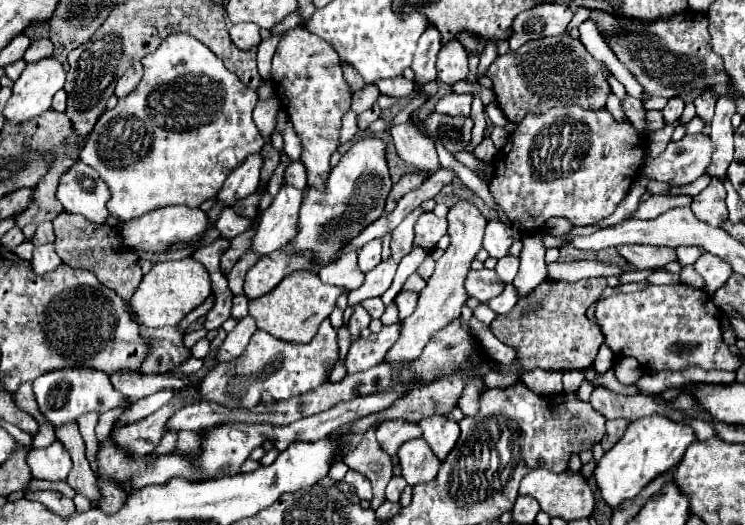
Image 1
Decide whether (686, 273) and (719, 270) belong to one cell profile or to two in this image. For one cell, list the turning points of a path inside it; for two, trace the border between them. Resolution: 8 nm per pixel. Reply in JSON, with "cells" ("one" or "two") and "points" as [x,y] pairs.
{"cells":"two","points":[[693,265],[696,272],[704,279],[705,286],[703,289]]}

